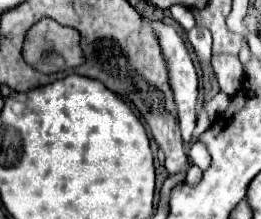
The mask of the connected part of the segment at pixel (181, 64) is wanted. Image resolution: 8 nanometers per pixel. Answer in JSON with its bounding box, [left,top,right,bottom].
[151,22,199,144]

